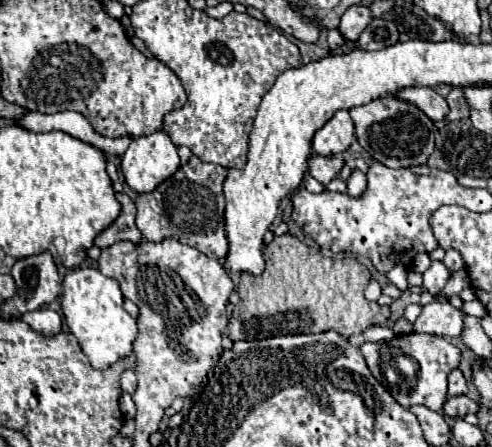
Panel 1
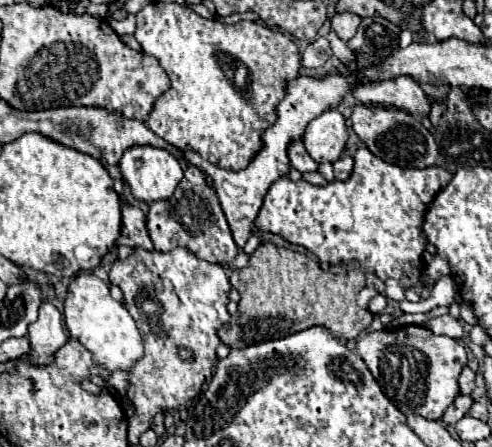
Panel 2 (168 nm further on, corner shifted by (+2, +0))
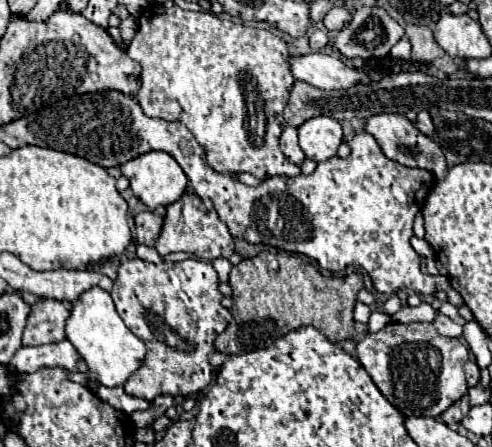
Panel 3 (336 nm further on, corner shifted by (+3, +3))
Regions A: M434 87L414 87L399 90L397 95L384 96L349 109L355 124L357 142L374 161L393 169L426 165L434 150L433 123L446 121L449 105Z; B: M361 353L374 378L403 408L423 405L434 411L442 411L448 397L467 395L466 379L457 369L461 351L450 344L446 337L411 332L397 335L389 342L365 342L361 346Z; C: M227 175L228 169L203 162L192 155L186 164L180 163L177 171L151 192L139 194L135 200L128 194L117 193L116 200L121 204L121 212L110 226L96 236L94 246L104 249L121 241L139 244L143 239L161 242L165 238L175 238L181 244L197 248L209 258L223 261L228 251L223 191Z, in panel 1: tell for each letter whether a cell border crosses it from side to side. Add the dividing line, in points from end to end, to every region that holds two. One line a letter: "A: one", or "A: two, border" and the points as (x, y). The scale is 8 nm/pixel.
A: two, border (397, 95), (401, 99), (414, 103), (433, 122)
B: two, border (456, 369), (453, 369), (446, 377), (446, 393), (448, 396)
C: two, border (134, 200), (133, 203), (136, 210), (134, 222), (143, 238)

